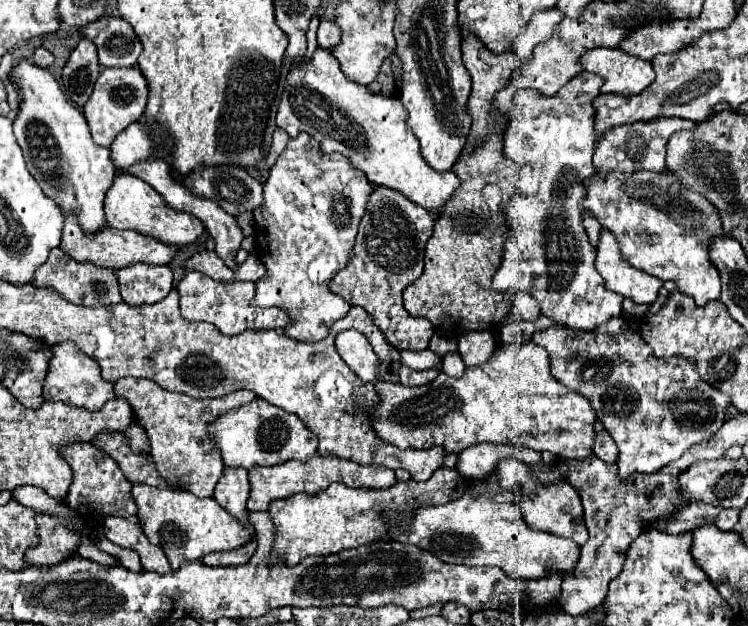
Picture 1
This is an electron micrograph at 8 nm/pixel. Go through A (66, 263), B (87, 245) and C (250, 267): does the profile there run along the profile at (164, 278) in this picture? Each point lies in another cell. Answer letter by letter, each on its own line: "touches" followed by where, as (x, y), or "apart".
A: touches (120, 293)
B: touches (142, 263)
C: apart

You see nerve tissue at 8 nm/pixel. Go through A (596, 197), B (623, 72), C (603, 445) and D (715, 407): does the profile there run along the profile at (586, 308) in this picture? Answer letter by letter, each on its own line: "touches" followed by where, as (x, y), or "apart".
A: touches (584, 191)
B: touches (598, 75)
C: apart
D: touches (589, 329)

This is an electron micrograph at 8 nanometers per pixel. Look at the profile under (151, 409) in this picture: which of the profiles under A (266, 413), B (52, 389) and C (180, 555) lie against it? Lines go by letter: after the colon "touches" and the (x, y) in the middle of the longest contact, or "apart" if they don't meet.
A: touches (220, 416)
B: touches (114, 390)
C: touches (194, 494)

